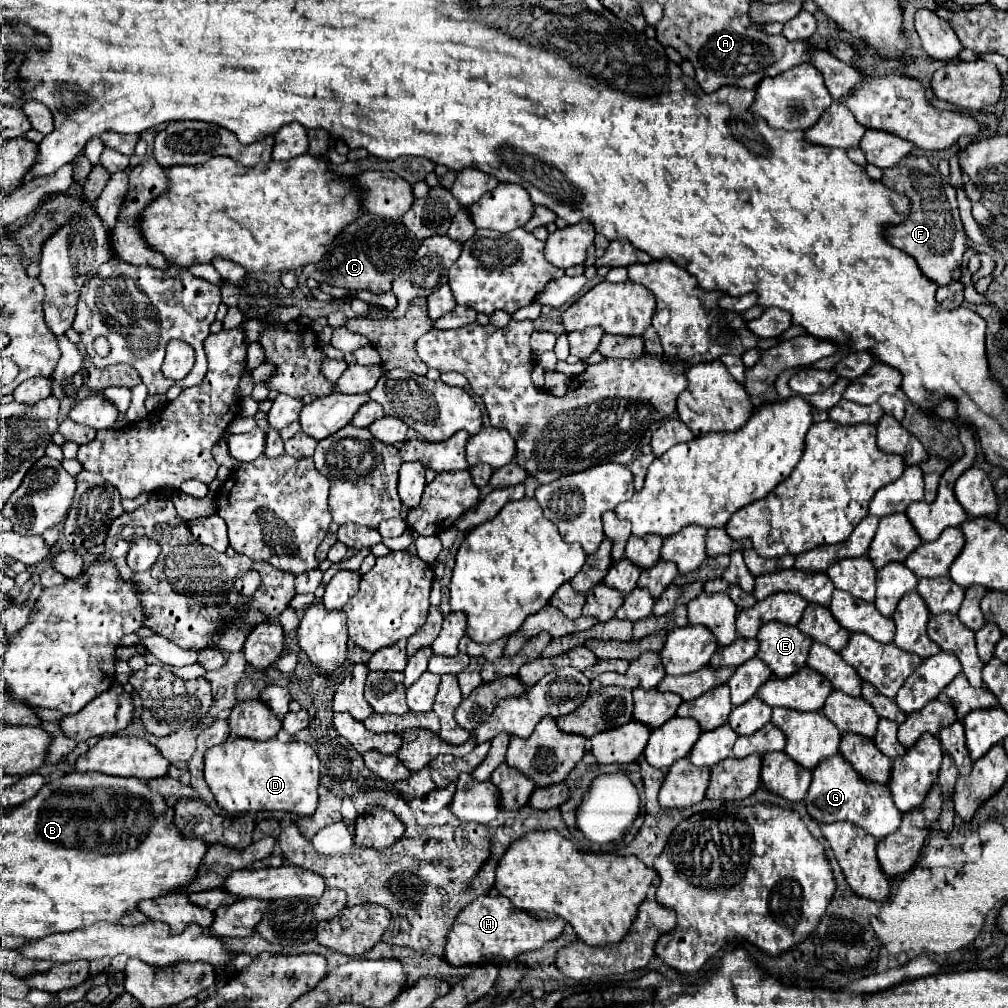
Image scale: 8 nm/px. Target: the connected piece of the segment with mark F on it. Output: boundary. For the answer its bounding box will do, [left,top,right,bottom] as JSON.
[881,154,969,286]

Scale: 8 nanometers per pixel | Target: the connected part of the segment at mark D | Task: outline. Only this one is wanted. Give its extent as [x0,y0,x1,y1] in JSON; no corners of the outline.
[203,738,319,814]

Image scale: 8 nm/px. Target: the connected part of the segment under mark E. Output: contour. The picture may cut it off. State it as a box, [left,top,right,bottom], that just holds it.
[757,622,813,678]

